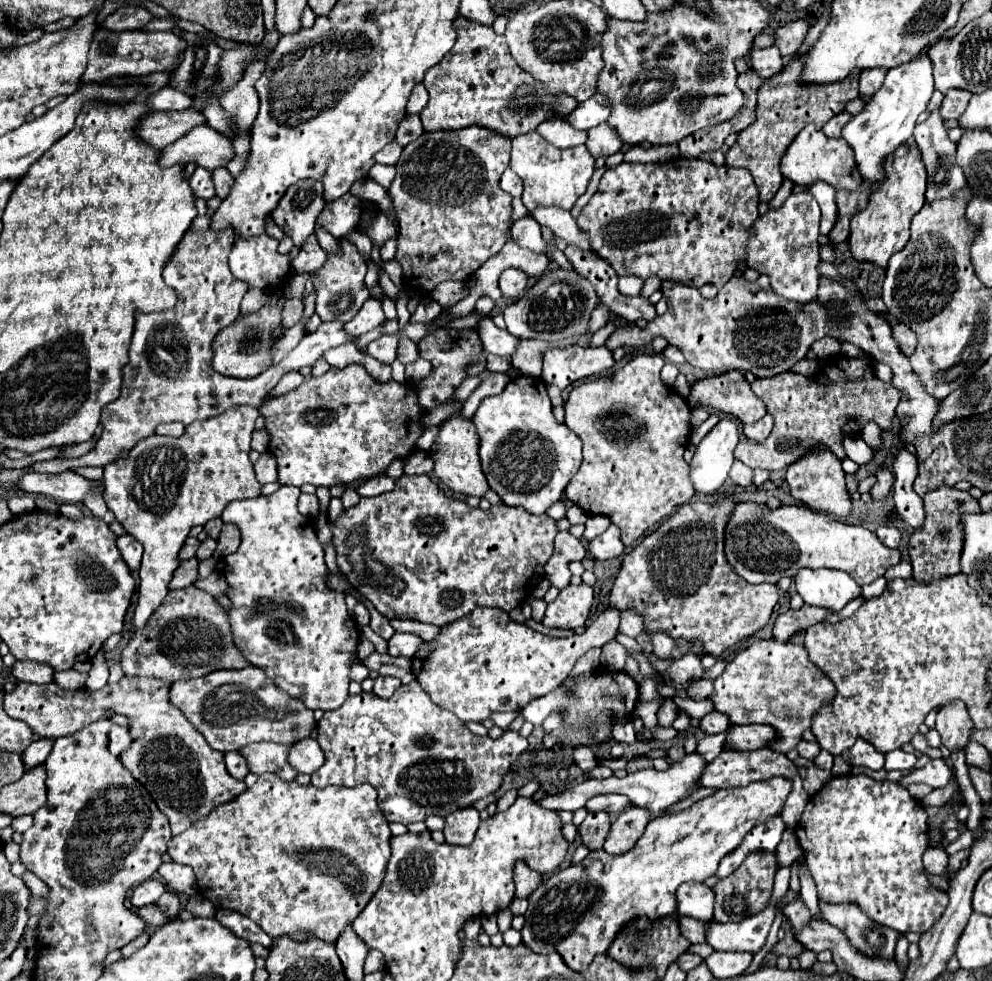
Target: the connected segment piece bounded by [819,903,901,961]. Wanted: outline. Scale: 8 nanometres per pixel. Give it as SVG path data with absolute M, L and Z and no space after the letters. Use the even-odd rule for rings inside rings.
M819 903L823 917L841 929L847 937L847 941L861 953L877 959L893 959L895 945L901 937L895 929L877 925L875 921L869 921L857 905L829 905Z

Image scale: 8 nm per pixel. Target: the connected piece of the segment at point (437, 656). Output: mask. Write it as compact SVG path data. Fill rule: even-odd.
M477 607L473 609L473 613L445 625L437 639L425 643L421 653L413 657L411 671L415 673L421 687L441 709L455 713L461 721L481 723L493 711L521 711L531 699L543 697L549 691L553 691L569 677L575 661L583 653L587 653L593 647L603 647L605 643L609 643L615 637L617 629L619 629L619 611L613 607L607 607L597 619L593 619L585 629L585 633L571 635L567 639L547 637L525 623L515 623L501 609Z

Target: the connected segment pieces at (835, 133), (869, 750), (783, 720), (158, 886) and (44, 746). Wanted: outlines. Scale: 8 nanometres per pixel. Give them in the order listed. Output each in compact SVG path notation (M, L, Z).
M847 111L837 113L837 115L831 117L831 119L827 121L827 125L823 127L825 135L827 135L827 137L841 137L841 129L843 129L843 125L845 125L847 121L849 121L849 113L847 113Z
M857 739L853 747L845 749L845 753L841 753L841 757L849 763L849 765L859 765L859 767L869 767L869 769L881 769L885 765L885 755L877 753L877 749L865 741L865 739Z
M775 639L767 641L753 641L749 643L737 657L725 667L725 671L715 679L715 693L711 697L715 711L725 713L731 723L735 725L749 725L749 723L763 723L771 725L779 731L779 739L771 745L775 751L787 753L789 749L795 749L795 745L801 739L801 733L811 727L811 715L829 699L835 695L835 685L821 673L807 655L807 649L803 645L795 643L779 643Z
M147 879L143 883L139 883L137 887L133 887L133 895L131 895L131 903L133 907L143 907L149 903L155 903L161 893L165 891L165 885L157 879Z
M41 737L41 739L33 741L33 745L29 745L29 747L23 751L25 769L31 769L31 767L37 767L37 765L45 763L45 759L47 759L49 753L51 753L51 747L53 747L53 741L47 739L47 737Z

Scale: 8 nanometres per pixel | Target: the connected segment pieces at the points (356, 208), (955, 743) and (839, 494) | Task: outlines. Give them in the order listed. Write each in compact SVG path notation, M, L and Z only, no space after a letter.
M345 193L341 199L335 199L325 205L317 217L317 225L325 227L333 237L343 237L345 233L357 229L361 219L361 201L351 193Z
M953 701L939 709L937 713L937 731L943 739L943 745L949 751L963 749L969 741L969 733L973 729L973 721L967 715L967 707L963 701Z
M815 447L813 453L807 453L799 461L791 463L787 469L787 483L791 489L791 495L815 509L823 509L829 513L835 513L837 517L851 513L851 497L845 487L845 471L841 469L841 461L833 455L831 449Z

